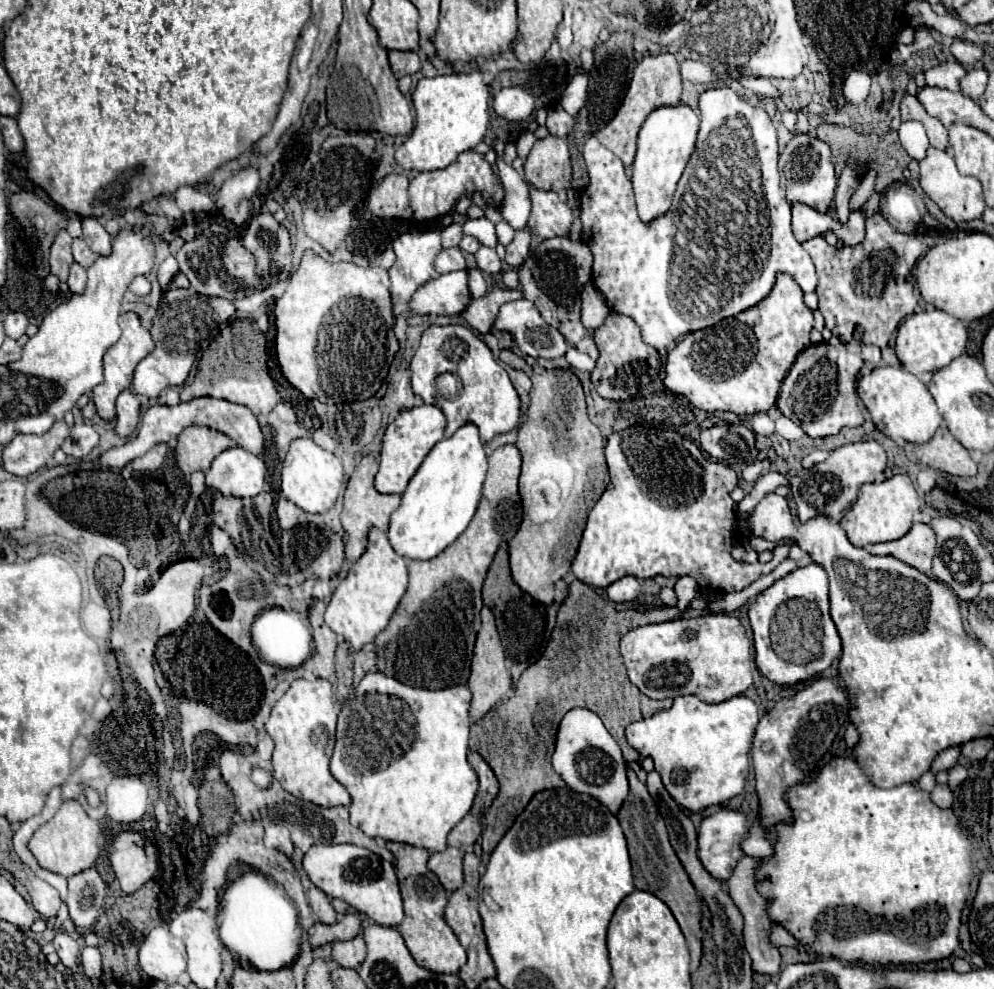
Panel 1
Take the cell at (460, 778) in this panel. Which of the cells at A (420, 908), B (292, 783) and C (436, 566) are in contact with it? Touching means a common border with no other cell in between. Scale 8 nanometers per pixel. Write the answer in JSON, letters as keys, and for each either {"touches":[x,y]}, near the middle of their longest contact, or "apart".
{"A":{"touches":[410,844]},"B":{"touches":[336,779]},"C":{"touches":[426,688]}}

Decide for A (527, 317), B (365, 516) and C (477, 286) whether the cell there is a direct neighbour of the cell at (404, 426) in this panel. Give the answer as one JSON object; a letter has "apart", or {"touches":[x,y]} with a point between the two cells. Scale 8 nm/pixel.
{"A":"apart","B":{"touches":[386,493]},"C":"apart"}

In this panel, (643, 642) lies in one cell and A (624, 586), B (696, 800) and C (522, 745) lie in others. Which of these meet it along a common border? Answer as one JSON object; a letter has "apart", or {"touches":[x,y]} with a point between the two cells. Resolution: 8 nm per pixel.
{"A":"apart","B":{"touches":[705,701]},"C":{"touches":[637,627]}}

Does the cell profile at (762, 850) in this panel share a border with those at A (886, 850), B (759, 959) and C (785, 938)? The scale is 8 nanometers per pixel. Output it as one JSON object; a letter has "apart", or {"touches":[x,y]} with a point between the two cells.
{"A":{"touches":[774,852]},"B":{"touches":[754,856]},"C":"apart"}

